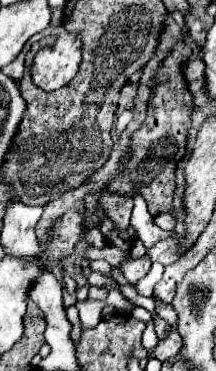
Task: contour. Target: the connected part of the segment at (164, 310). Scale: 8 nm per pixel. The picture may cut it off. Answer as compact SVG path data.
M159 300L155 302L155 312L157 312L157 316L161 316L163 320L167 320L171 326L173 324L177 324L177 314L175 314L175 310L173 310L173 306L171 304L161 304Z

